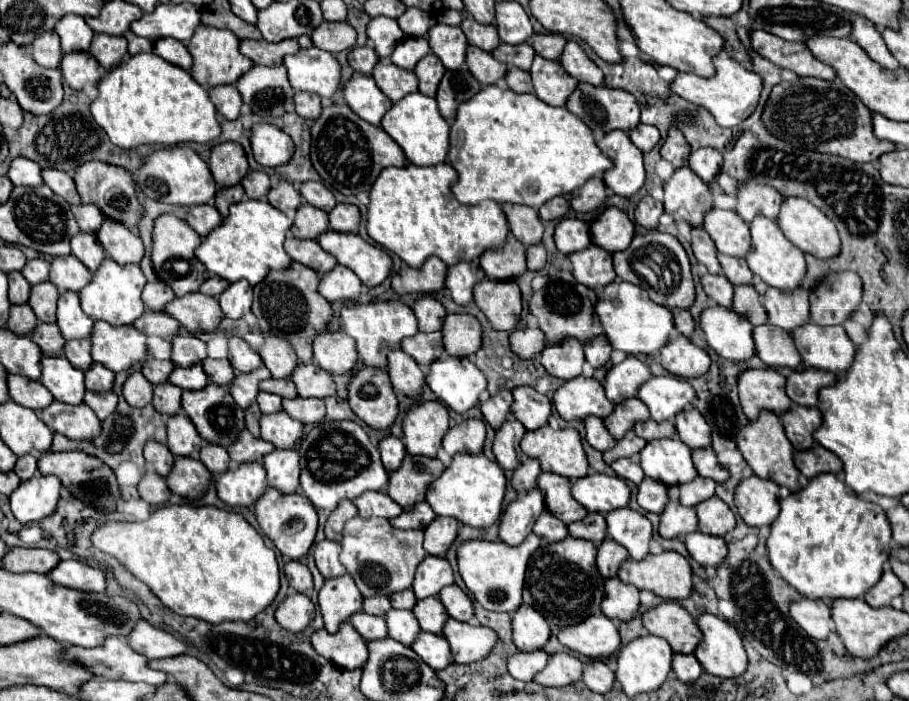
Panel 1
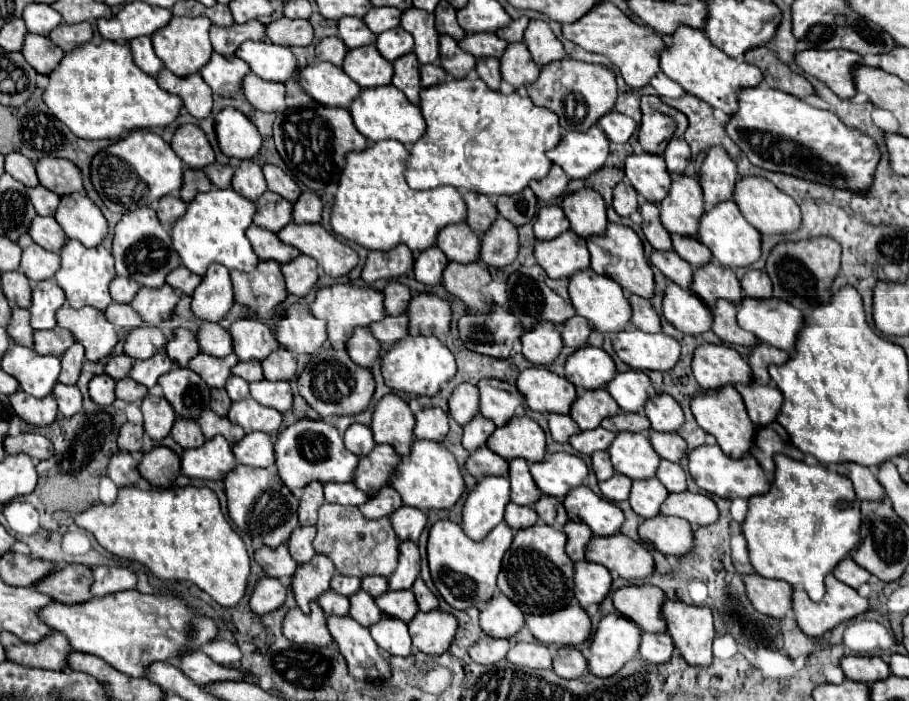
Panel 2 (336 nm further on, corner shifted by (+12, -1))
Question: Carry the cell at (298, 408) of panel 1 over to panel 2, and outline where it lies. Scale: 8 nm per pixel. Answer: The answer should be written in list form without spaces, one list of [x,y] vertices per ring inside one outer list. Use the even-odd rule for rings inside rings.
[[[258,381],[258,383],[250,383],[250,395],[264,407],[272,407],[280,413],[286,413],[292,409],[294,405],[294,395],[292,395],[292,387],[288,381],[278,381],[278,383],[270,383],[270,381]]]

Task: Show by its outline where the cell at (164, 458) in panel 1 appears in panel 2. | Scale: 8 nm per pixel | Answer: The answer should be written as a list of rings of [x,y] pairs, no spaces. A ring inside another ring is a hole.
[[[124,423],[118,435],[118,447],[122,451],[138,455],[142,451],[142,445],[144,445],[144,427],[134,423]]]

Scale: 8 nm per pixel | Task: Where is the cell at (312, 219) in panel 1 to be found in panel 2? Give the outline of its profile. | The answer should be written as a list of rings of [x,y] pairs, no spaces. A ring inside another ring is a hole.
[[[272,191],[262,195],[262,199],[258,199],[256,207],[258,207],[258,211],[254,215],[254,223],[262,229],[278,233],[282,227],[292,223],[292,203]]]

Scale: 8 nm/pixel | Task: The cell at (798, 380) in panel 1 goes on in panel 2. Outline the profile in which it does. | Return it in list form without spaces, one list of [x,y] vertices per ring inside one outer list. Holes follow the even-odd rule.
[[[760,343],[754,347],[748,363],[752,367],[752,375],[754,375],[754,381],[758,385],[770,385],[772,383],[772,377],[768,375],[768,367],[770,365],[784,365],[786,361],[790,359],[790,355],[782,349],[776,349],[776,347],[770,347],[766,343]]]

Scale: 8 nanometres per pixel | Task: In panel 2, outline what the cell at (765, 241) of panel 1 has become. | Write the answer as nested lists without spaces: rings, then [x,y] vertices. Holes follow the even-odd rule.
[[[722,201],[714,209],[706,211],[700,223],[700,241],[712,251],[718,263],[734,271],[740,267],[750,267],[762,255],[762,235],[744,219],[734,201]]]

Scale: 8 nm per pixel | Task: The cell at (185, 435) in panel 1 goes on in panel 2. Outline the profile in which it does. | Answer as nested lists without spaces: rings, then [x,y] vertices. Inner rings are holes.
[[[148,395],[142,401],[142,415],[144,415],[144,431],[154,441],[162,441],[176,421],[176,413],[164,397]]]

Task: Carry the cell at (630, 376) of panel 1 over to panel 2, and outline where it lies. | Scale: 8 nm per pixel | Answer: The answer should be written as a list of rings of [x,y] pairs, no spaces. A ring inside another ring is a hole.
[[[582,347],[574,351],[564,365],[564,377],[582,389],[604,389],[618,373],[614,359],[596,347]]]

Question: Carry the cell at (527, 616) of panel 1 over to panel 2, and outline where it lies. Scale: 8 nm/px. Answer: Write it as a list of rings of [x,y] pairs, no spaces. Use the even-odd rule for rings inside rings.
[[[498,595],[484,605],[480,613],[480,627],[494,639],[510,639],[524,627],[524,613],[514,607],[506,595]]]

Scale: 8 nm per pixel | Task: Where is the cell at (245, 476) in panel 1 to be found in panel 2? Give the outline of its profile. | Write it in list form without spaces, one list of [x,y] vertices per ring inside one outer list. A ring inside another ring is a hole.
[[[222,435],[208,439],[200,449],[184,451],[180,461],[182,471],[190,479],[202,481],[220,481],[236,467],[232,445]]]

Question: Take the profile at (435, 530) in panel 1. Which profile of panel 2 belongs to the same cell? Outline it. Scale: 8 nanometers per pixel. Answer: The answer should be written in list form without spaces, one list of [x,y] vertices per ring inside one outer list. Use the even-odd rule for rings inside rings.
[[[402,505],[398,511],[394,511],[394,515],[390,517],[394,531],[398,535],[400,541],[418,541],[422,529],[426,527],[426,513],[418,511],[416,507],[406,507]]]

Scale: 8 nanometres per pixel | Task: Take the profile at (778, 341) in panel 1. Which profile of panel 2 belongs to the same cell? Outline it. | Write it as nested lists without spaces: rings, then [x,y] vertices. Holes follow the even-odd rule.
[[[720,299],[716,303],[716,307],[712,309],[712,315],[714,315],[712,331],[728,345],[744,345],[744,347],[758,345],[758,339],[738,325],[736,313],[738,313],[738,309],[734,303]]]

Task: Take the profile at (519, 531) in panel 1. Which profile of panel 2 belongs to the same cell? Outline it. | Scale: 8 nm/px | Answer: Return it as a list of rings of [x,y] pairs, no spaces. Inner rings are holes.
[[[486,477],[468,493],[464,503],[464,533],[482,541],[498,523],[504,521],[506,505],[510,503],[510,481],[506,477]]]

